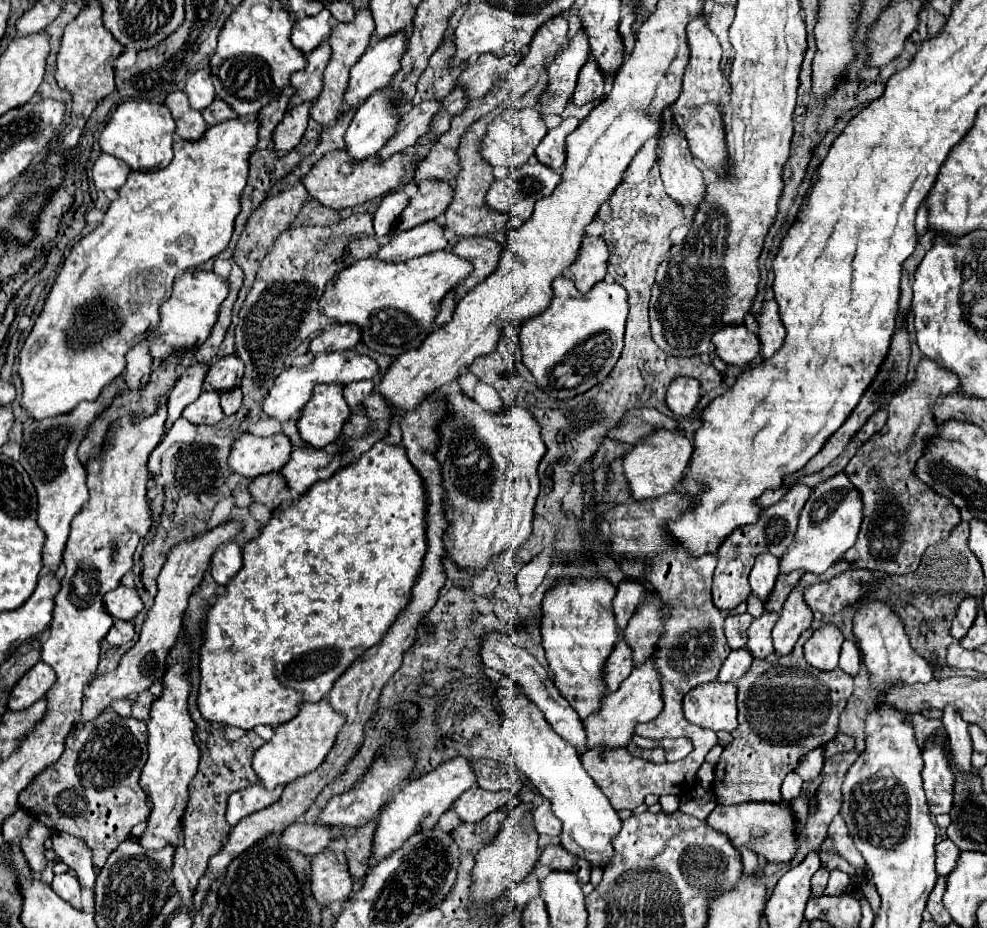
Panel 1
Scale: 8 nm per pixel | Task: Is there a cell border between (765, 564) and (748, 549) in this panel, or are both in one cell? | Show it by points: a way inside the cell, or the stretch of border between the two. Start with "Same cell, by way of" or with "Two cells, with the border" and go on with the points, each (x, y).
Two cells, with the border (752, 593), (749, 576), (756, 557), (759, 554), (771, 553), (780, 561)

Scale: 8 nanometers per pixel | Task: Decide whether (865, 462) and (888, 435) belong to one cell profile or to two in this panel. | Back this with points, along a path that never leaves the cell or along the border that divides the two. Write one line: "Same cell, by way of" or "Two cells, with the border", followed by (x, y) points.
Same cell, by way of (881, 451)

